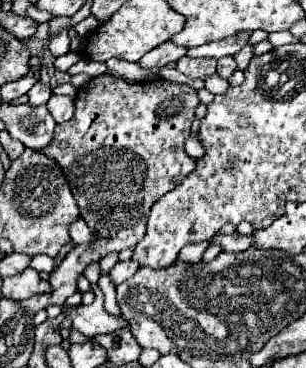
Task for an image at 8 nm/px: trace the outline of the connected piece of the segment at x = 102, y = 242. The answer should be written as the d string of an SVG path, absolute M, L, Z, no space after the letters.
M109 74L93 78L85 84L75 98L75 116L59 124L55 128L53 142L41 152L59 162L65 172L65 178L71 186L71 192L79 204L81 218L95 232L95 242L91 246L75 246L65 260L49 274L49 282L53 292L37 294L21 304L31 308L31 312L45 310L49 306L63 306L65 300L77 292L77 280L83 276L85 268L93 262L99 262L103 256L111 252L121 252L125 248L133 248L143 240L143 228L149 218L149 210L153 202L177 188L193 168L197 168L197 160L187 156L185 140L191 134L191 124L195 118L195 108L199 104L197 92L189 84L175 84L163 78L155 78L151 82L125 82L113 78Z

